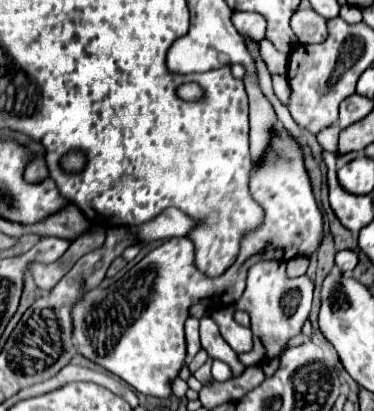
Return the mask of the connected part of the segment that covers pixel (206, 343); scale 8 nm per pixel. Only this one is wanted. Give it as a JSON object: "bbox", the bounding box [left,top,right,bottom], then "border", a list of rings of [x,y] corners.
{"bbox":[201,315,243,377],"border":[[[207,315],[201,317],[201,347],[207,351],[207,355],[211,359],[219,359],[219,361],[227,363],[233,371],[233,377],[239,377],[243,373],[243,365],[241,365],[237,353],[231,347],[227,347],[227,343],[221,339],[217,325]]]}

